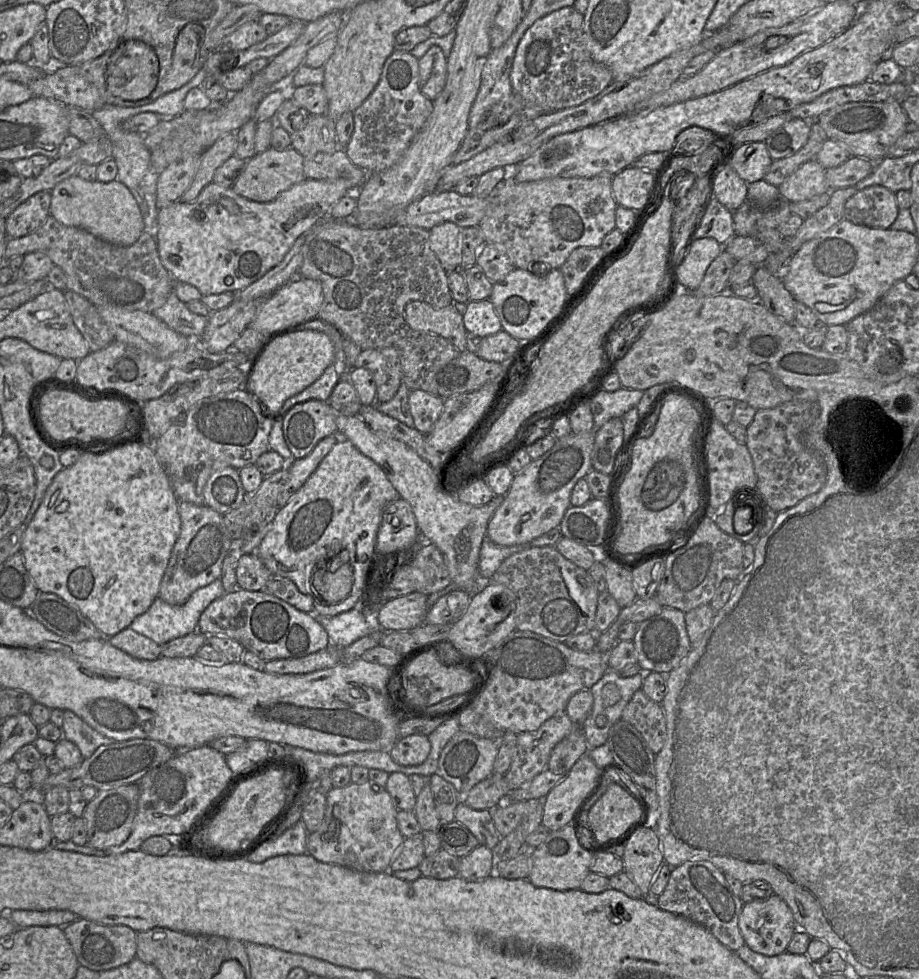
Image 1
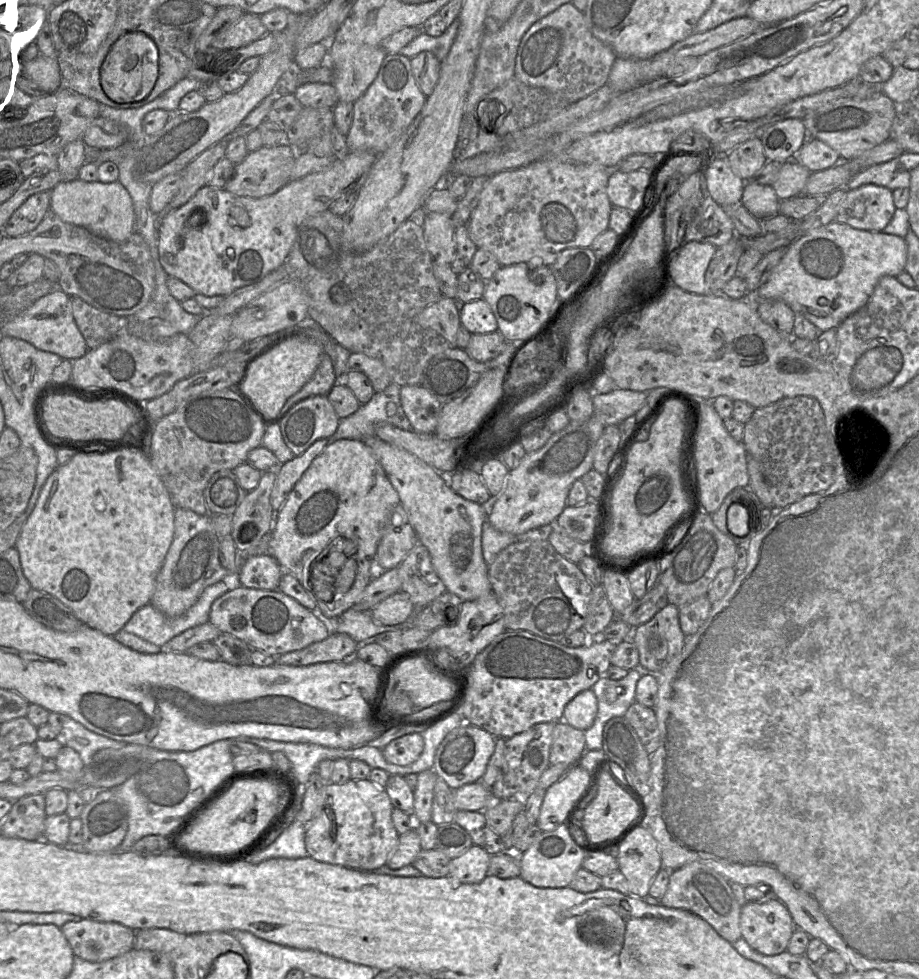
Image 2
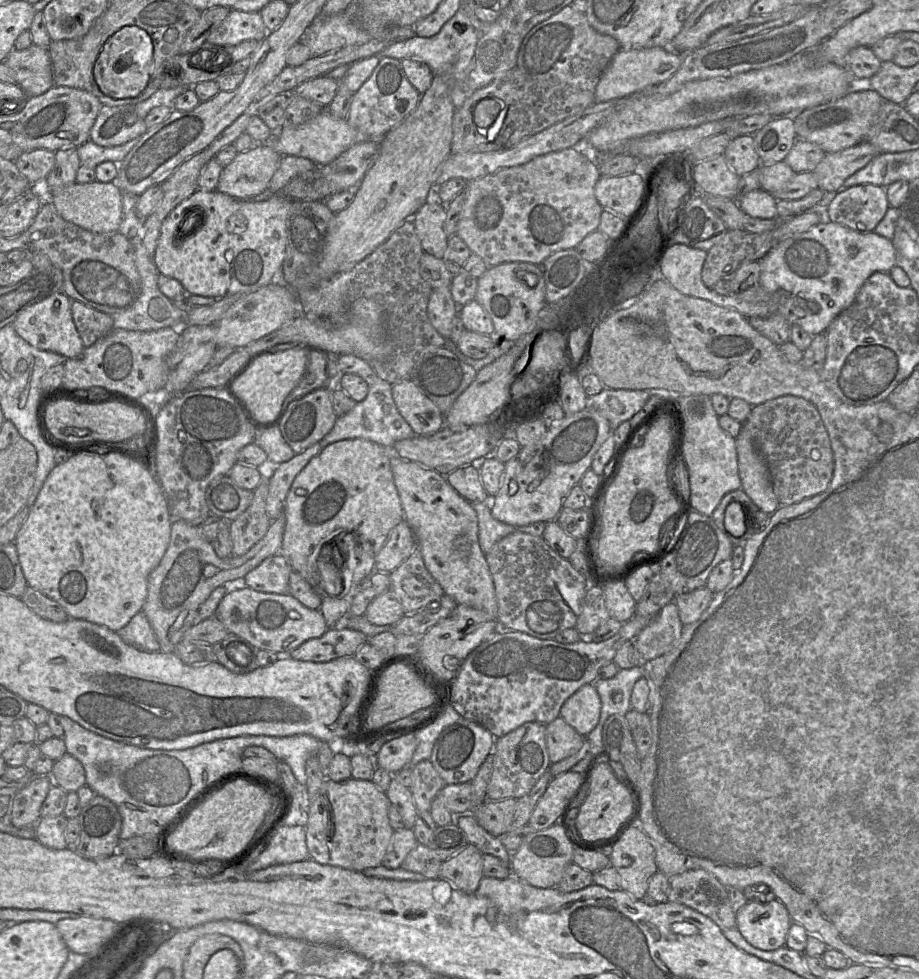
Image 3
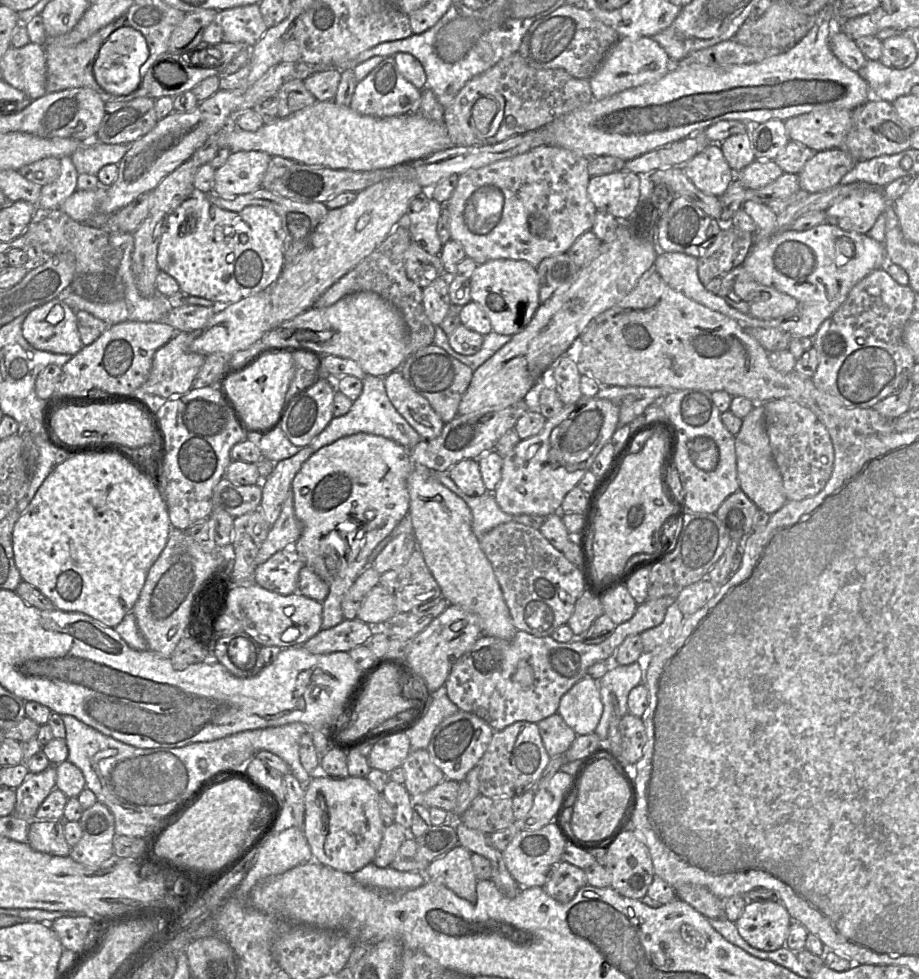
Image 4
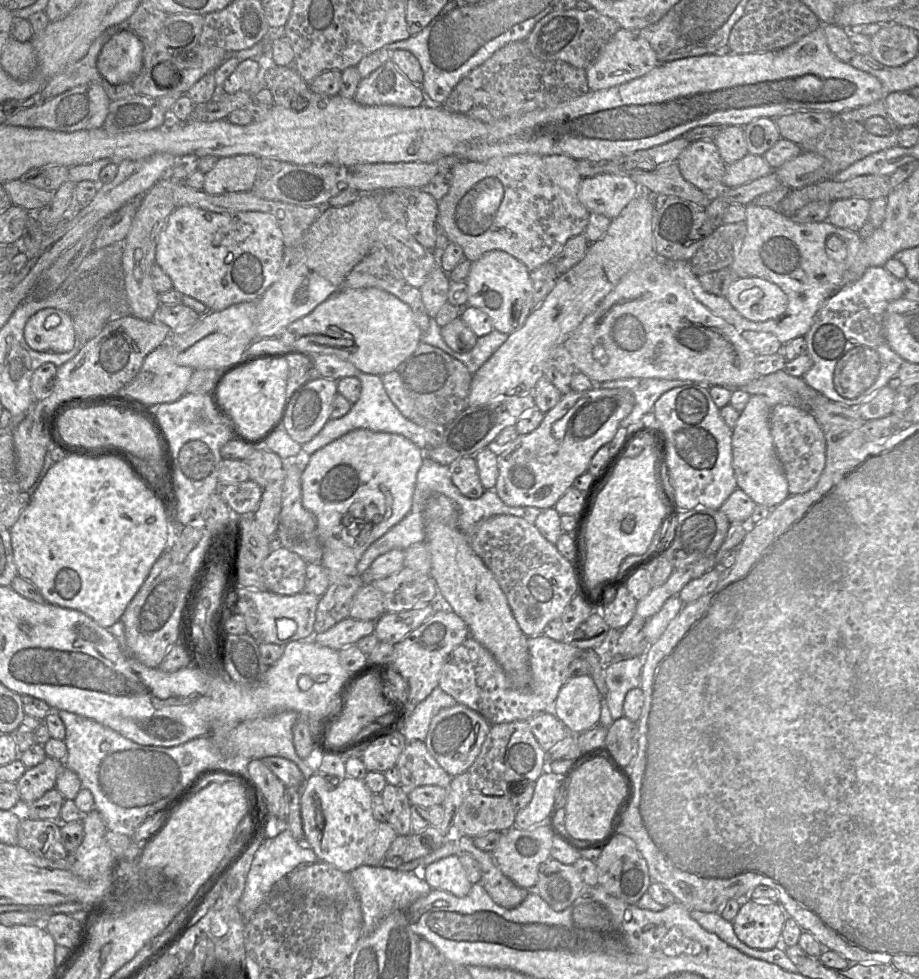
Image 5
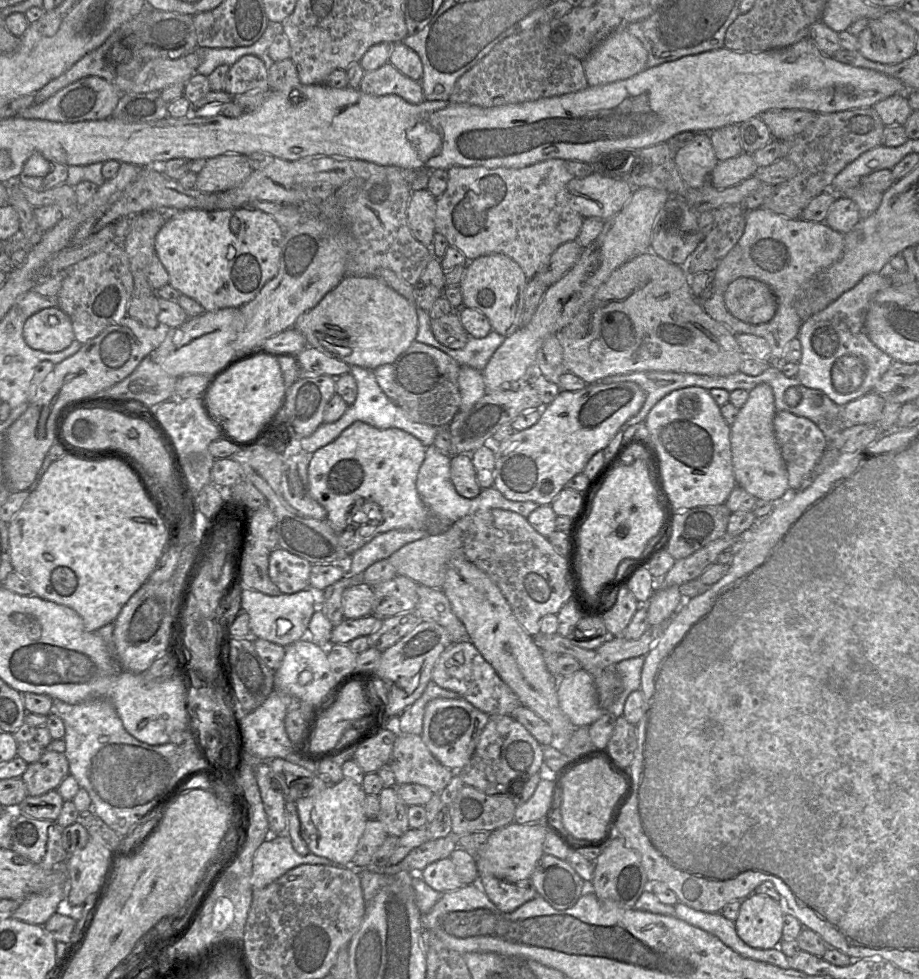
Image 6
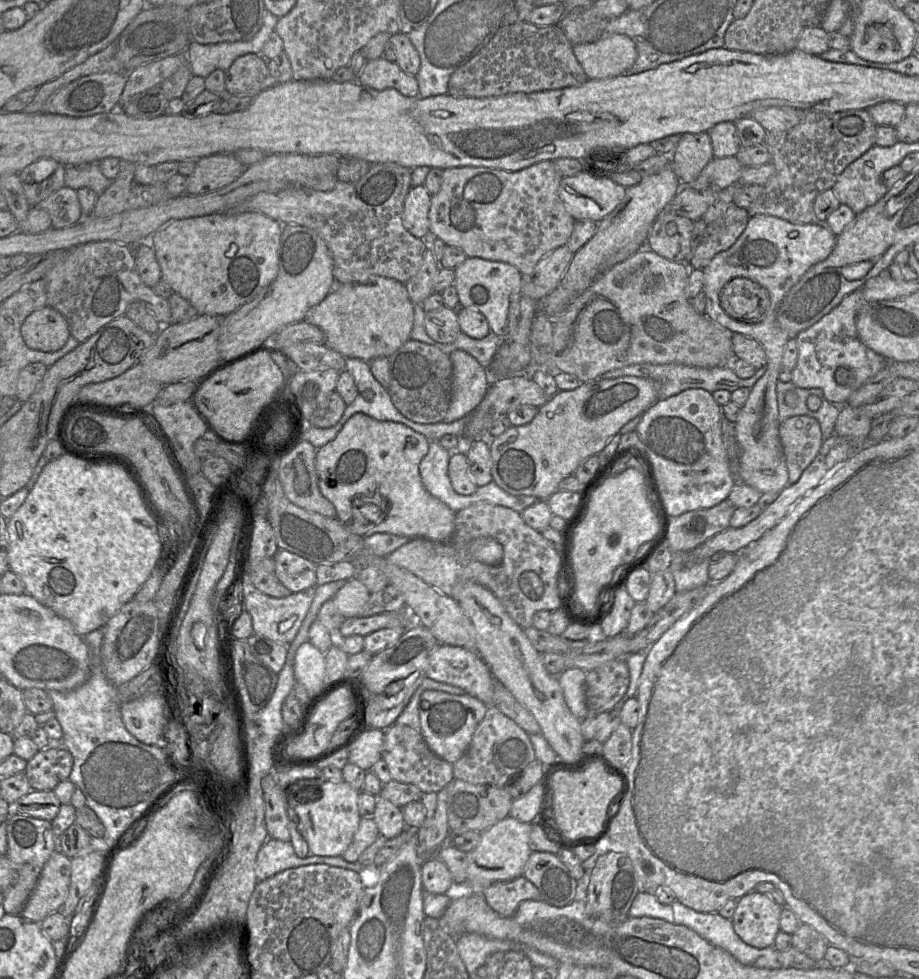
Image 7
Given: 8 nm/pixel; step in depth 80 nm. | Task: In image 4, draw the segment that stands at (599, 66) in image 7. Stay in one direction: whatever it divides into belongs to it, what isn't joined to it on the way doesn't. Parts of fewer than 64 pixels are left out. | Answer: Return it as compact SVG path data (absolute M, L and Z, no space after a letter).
M620 37L590 78L593 99L602 100L624 90L658 81L672 68L666 51L652 37Z

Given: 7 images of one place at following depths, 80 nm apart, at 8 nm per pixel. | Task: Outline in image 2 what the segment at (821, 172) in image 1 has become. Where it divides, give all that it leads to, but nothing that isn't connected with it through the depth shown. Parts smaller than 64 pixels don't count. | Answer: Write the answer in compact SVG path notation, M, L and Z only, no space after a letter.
M792 160L785 161L772 187L780 200L802 195L810 174L803 165Z

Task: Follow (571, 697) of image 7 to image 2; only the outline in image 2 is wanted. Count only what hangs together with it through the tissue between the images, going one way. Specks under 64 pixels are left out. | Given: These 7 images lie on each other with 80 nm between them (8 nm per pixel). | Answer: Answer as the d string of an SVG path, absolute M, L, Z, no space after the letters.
M592 689L578 693L564 708L563 721L585 731L590 728L598 711L597 698Z

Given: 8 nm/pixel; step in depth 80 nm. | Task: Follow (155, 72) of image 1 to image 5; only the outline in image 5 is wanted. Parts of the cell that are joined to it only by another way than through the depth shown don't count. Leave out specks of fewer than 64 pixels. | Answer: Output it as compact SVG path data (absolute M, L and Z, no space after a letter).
M130 31L114 34L103 46L98 59L99 73L111 84L133 81L143 66L143 44Z

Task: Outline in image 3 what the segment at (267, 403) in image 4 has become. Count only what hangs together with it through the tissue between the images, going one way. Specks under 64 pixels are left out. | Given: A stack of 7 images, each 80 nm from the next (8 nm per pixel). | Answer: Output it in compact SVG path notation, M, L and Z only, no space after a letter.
M300 349L263 355L243 375L232 379L227 389L237 398L251 422L255 424L270 422L281 411L285 399L302 379L308 359L309 353Z

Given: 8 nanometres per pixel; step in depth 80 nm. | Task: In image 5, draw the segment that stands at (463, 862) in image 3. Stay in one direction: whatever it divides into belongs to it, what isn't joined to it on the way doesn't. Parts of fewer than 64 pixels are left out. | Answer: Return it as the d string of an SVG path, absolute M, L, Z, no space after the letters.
M451 855L427 865L424 880L432 889L443 890L457 897L466 896L472 884L458 855Z

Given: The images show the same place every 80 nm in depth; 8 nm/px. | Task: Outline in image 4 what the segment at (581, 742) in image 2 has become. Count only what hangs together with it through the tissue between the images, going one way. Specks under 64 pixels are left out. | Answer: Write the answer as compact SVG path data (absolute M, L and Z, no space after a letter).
M557 713L541 720L537 726L550 758L565 754L577 737Z

